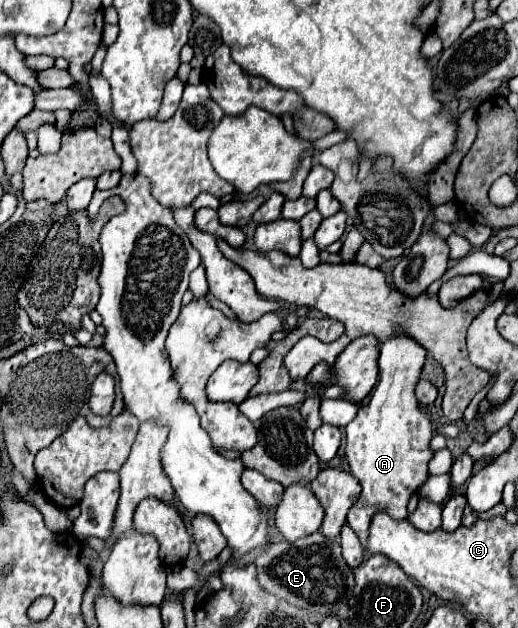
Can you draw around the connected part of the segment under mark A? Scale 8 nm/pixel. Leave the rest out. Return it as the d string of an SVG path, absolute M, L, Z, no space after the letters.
M399 332L393 334L393 338L381 346L379 384L375 386L373 396L345 426L345 456L351 474L363 488L357 502L349 508L347 524L355 530L363 548L367 548L373 514L387 512L395 520L405 520L409 498L423 486L429 476L427 462L433 458L429 450L433 428L431 420L419 408L415 398L415 384L419 380L425 354L425 348L421 348L421 344L417 344L417 340L411 336Z

